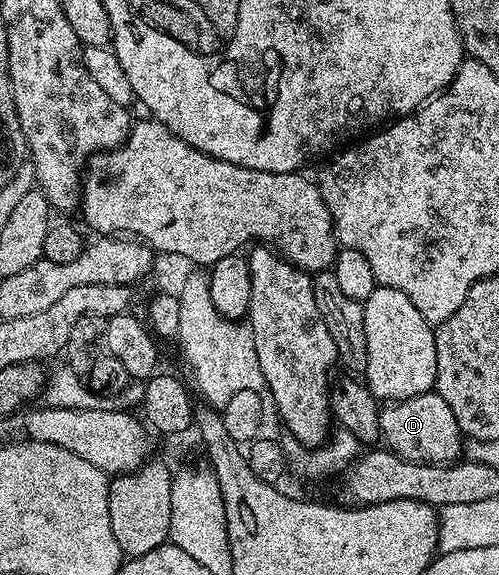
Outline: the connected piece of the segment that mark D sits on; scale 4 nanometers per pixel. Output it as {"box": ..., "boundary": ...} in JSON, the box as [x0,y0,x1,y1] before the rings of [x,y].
{"box":[379,391,461,463],"boundary":[[[434,391],[403,401],[384,400],[379,406],[380,438],[390,452],[406,461],[424,463],[451,463],[460,456],[461,434],[459,424],[449,411],[449,403]]]}

